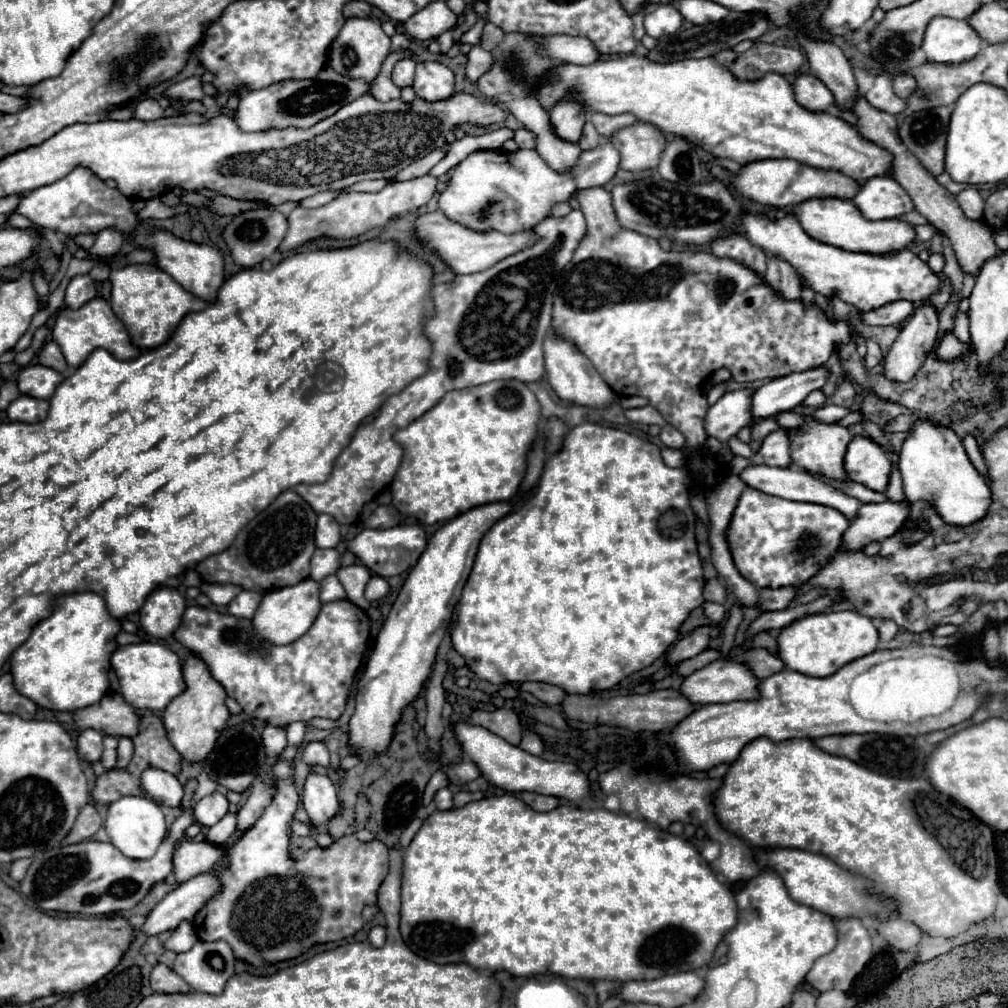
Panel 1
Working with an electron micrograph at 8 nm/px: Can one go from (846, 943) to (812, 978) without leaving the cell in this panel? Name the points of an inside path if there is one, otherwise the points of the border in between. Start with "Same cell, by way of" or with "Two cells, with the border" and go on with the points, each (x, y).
Same cell, by way of (841, 960), (822, 978)

